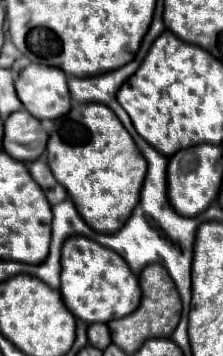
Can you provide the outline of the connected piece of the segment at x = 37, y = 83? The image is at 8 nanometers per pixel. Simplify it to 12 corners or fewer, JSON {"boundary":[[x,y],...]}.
{"boundary":[[28,65],[16,93],[36,119],[70,109],[66,75]]}

